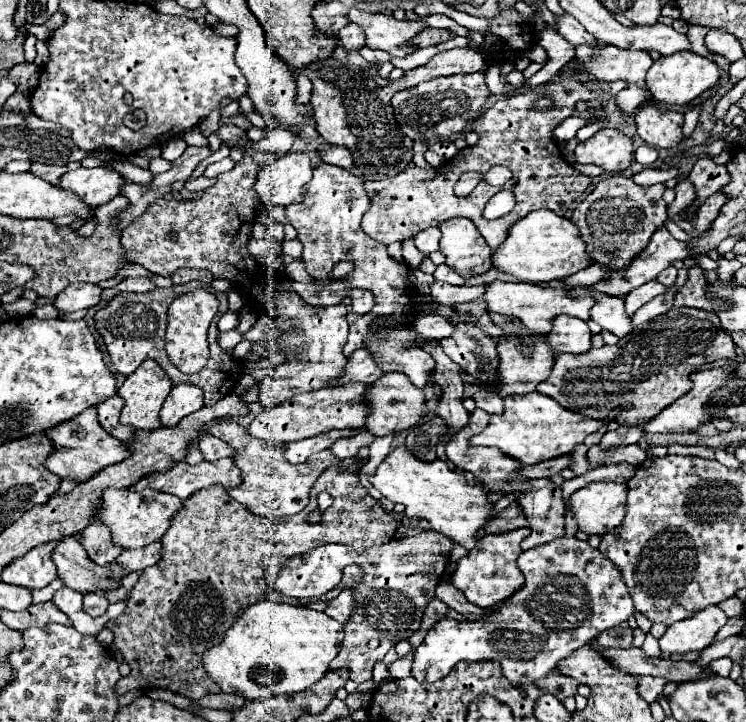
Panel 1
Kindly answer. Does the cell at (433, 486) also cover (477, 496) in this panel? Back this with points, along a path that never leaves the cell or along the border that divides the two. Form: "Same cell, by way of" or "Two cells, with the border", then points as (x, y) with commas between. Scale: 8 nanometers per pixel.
Same cell, by way of (455, 495)

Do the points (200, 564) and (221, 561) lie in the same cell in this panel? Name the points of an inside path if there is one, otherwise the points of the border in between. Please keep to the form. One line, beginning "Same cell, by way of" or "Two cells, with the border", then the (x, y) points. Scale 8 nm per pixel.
Same cell, by way of (211, 564)

